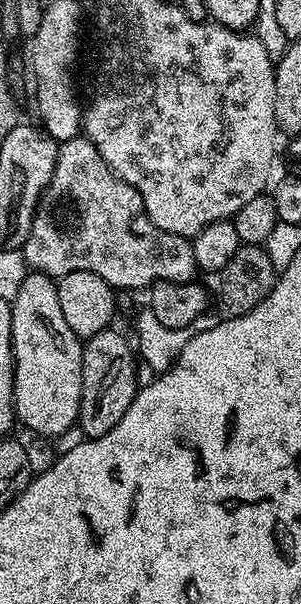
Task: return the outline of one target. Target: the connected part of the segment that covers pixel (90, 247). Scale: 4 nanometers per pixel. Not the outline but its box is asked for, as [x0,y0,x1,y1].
[22,137,197,289]

